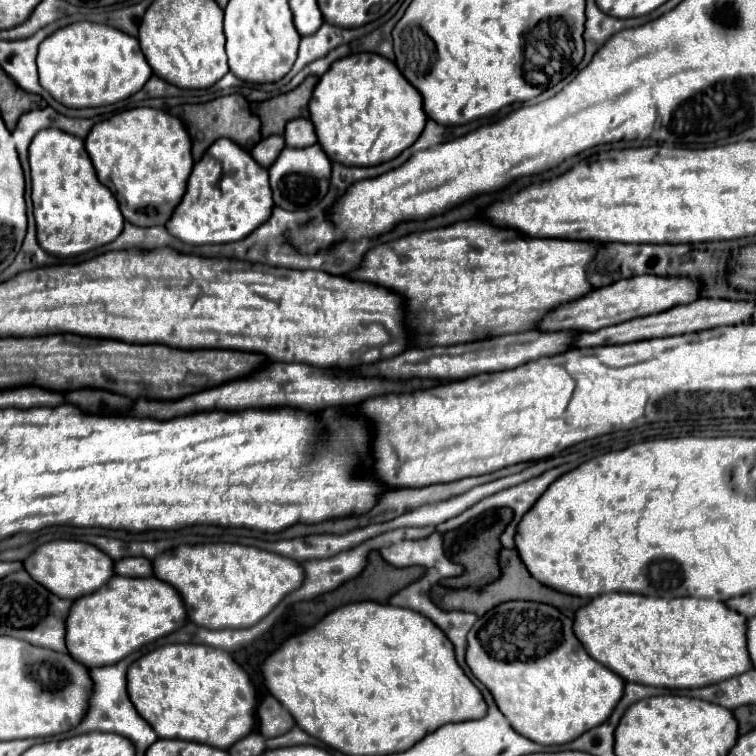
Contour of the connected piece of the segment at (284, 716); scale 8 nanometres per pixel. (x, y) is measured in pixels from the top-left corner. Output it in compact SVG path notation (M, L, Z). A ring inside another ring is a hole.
M266 696L258 708L258 724L260 724L260 734L264 738L274 738L284 732L288 732L294 726L294 718L278 704L274 696Z

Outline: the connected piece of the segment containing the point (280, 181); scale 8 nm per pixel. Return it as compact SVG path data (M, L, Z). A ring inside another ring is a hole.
M314 144L312 148L284 148L276 164L272 164L270 168L270 186L274 194L274 204L284 210L312 208L326 196L330 186L330 172L332 164L320 144Z

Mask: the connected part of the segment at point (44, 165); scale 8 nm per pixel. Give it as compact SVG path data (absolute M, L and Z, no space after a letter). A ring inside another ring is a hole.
M56 128L38 132L30 144L30 174L36 236L48 254L72 258L116 240L122 232L124 218L118 202L100 184L82 138Z

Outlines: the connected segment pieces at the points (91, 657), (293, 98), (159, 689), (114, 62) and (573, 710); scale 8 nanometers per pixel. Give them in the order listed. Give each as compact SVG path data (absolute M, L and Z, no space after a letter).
M114 576L112 580L108 580L108 584L104 584L104 588L92 592L92 596L74 600L66 618L66 648L68 654L86 668L116 664L116 660L122 660L142 646L172 634L184 624L184 602L170 584L164 584L154 576Z
M308 76L298 88L294 88L288 94L280 94L276 98L270 98L266 102L262 102L256 108L256 114L262 120L262 136L270 136L270 134L282 134L284 126L290 118L298 118L306 114L308 108L308 100L312 96L314 86L318 84L316 76Z
M166 644L146 652L128 666L126 690L138 714L152 726L158 736L202 742L226 750L240 736L254 730L254 690L246 672L230 658L228 652L204 644Z
M74 22L48 36L38 50L40 84L68 108L106 106L136 94L152 76L140 44L106 24Z
M504 602L480 616L468 632L466 664L490 690L496 706L512 728L524 738L544 746L572 742L588 728L602 724L624 692L622 678L590 658L582 644L578 644L578 638L572 632L572 620L560 610L540 602Z

